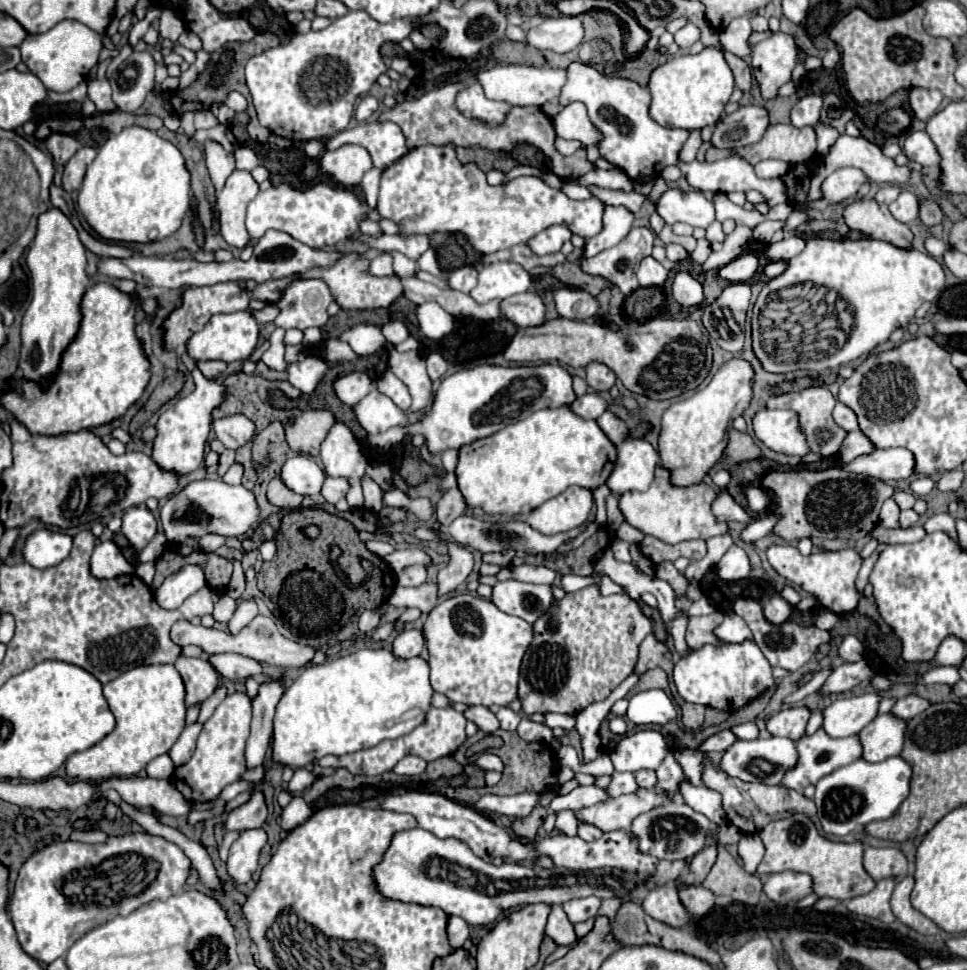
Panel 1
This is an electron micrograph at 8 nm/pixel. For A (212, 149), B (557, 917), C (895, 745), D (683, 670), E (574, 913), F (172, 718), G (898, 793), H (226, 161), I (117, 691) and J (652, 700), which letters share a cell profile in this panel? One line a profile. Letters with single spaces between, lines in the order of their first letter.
A H
B
C
D
E
F I
G
J

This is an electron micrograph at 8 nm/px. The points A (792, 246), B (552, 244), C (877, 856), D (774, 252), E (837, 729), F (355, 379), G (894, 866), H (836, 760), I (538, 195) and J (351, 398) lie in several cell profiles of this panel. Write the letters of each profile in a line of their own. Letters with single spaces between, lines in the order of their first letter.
A D
B
C G
E
F J
H
I

